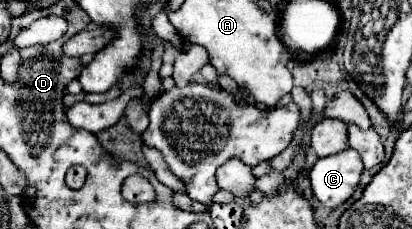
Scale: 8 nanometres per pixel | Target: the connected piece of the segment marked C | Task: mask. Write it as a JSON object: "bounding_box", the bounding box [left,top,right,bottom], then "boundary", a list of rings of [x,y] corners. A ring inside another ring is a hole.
{"bounding_box":[310,148,364,208],"boundary":[[[352,148],[338,152],[334,156],[320,158],[310,170],[310,184],[314,196],[320,204],[328,208],[342,206],[360,184],[360,174],[364,166]]]}

